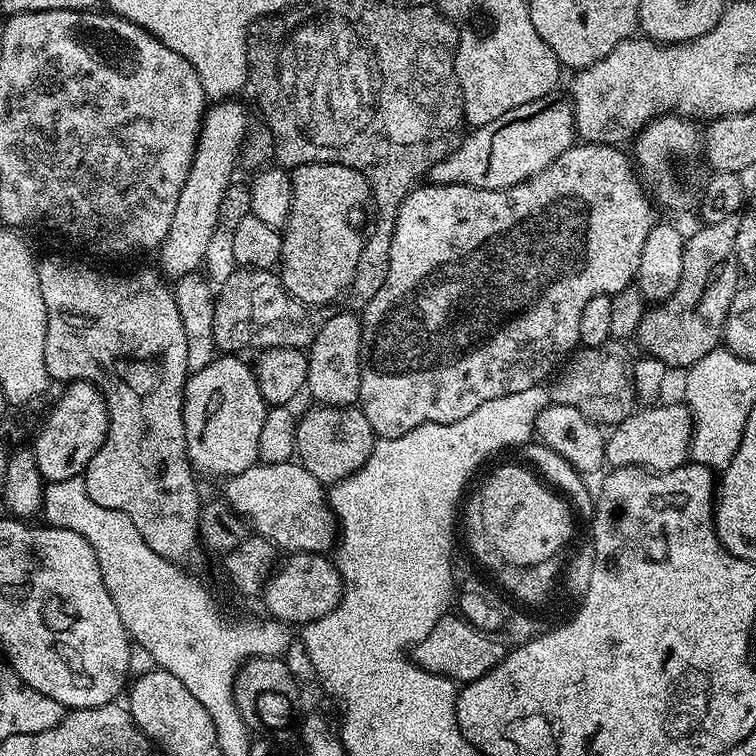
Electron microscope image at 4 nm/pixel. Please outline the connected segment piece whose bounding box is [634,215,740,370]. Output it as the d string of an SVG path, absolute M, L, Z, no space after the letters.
M734 215L722 222L704 224L693 236L689 235L684 245L684 269L678 282L678 290L674 290L674 294L668 300L649 307L644 313L634 337L635 343L640 343L647 355L658 358L667 364L669 369L686 370L691 364L698 362L698 358L706 358L710 350L721 347L726 314L730 310L730 302L738 287L735 238L739 220L740 216Z

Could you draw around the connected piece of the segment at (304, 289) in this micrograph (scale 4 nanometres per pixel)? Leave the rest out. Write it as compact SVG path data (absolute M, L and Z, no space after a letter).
M303 164L291 169L292 201L289 216L282 227L282 254L278 265L278 275L284 289L295 300L301 300L305 306L328 304L331 300L339 301L347 292L358 267L358 254L362 254L366 240L352 225L352 211L359 204L369 203L370 189L368 180L358 170L341 164Z

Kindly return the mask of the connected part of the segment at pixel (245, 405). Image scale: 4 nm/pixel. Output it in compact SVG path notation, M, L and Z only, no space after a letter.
M220 354L217 357L217 360L210 361L205 368L200 368L197 372L195 369L184 384L184 429L186 430L188 460L193 469L201 477L227 478L242 474L242 470L251 468L257 463L260 457L259 439L269 405L258 386L253 365L249 361L247 364L246 361L240 360L244 358L236 354Z

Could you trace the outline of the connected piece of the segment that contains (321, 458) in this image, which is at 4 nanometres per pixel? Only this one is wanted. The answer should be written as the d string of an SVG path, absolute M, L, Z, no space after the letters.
M321 404L312 406L304 417L297 419L294 456L320 484L331 486L366 466L366 458L370 458L377 439L366 414L358 406L335 408L333 404Z

